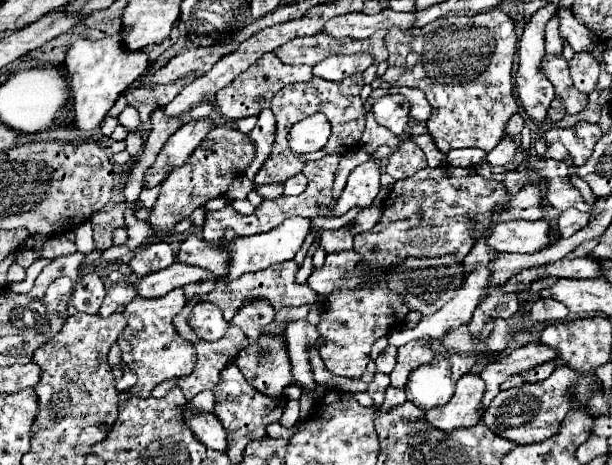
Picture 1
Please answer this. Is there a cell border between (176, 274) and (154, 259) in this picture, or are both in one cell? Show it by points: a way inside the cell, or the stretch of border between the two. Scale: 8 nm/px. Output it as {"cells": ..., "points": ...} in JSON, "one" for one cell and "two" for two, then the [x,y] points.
{"cells":"two","points":[[134,277],[141,278],[152,274],[152,272],[162,271],[164,268],[169,268],[172,264],[174,264],[176,260]]}

